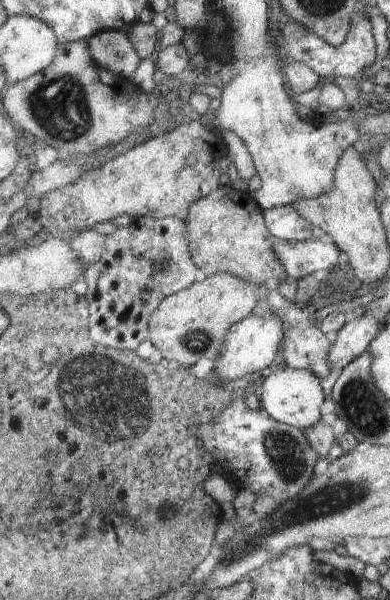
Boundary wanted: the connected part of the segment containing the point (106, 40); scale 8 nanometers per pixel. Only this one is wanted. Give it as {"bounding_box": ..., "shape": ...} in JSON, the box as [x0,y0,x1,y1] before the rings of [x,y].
{"bounding_box":[89,30,143,81],"shape":[[[107,30],[97,33],[89,39],[93,59],[103,67],[122,75],[124,78],[135,81],[135,74],[143,59],[128,32],[125,30]]]}

